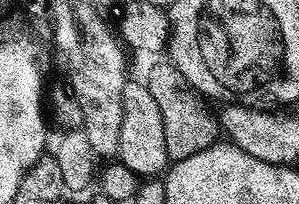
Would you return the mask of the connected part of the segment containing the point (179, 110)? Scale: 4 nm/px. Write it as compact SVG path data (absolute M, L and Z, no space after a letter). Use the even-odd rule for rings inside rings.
M166 59L157 60L144 77L144 84L153 94L154 101L161 110L162 125L165 130L166 153L171 162L194 157L195 153L210 148L218 141L220 130L215 114L206 107L204 97L196 92L186 77L174 64Z

